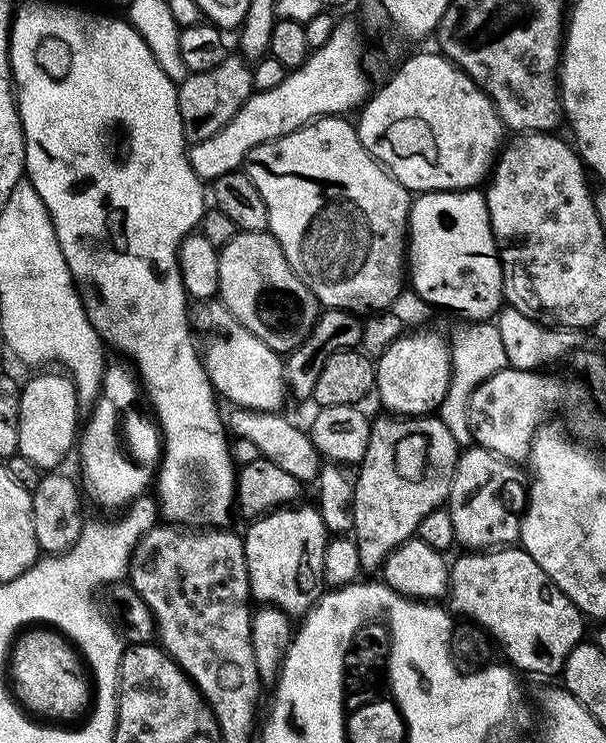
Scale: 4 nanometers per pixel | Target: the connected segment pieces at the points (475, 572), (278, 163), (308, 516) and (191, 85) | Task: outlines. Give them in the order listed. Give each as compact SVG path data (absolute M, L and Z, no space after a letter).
M501 546L463 554L450 564L451 607L477 620L504 647L503 659L513 669L559 677L570 650L585 639L586 617L579 606L530 558L525 548Z
M322 116L305 124L303 128L294 130L277 140L266 142L254 150L250 150L247 160L242 165L243 171L247 172L250 182L258 186L258 194L262 194L262 202L266 202L268 211L268 231L278 242L286 262L298 274L298 278L314 294L317 305L324 308L340 308L344 312L355 312L364 314L369 308L369 313L376 314L381 310L391 308L392 304L399 298L401 292L406 288L406 245L408 243L408 211L412 208L413 197L409 189L403 188L391 172L380 164L362 146L360 134L355 123L352 124L348 118L340 116Z
M299 504L277 508L253 519L248 532L243 533L252 596L260 599L261 605L278 607L293 618L307 614L326 591L324 559L330 539L318 508Z
M228 54L213 69L191 73L179 81L176 97L185 141L205 140L210 138L210 134L218 134L218 130L238 114L253 91L253 65L239 54Z

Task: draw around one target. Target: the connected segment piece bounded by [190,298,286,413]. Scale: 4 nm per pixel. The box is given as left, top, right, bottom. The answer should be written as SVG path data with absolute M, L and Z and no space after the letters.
M213 298L203 302L196 302L190 308L190 324L197 333L209 332L216 336L208 349L203 349L202 359L206 374L212 379L212 386L221 397L229 400L229 405L237 408L250 408L258 412L273 412L283 409L286 397L286 364L281 353L275 352L262 338L250 334L246 326L242 326L230 314L230 310L219 299Z

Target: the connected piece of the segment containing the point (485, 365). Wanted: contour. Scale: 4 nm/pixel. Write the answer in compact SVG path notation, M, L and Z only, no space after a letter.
M472 322L469 328L460 328L450 336L452 354L452 381L448 387L446 398L438 409L438 418L450 430L457 445L468 446L473 443L470 422L468 421L468 399L470 394L486 378L490 378L498 370L509 367L506 353L502 348L501 335L497 325L492 322Z

